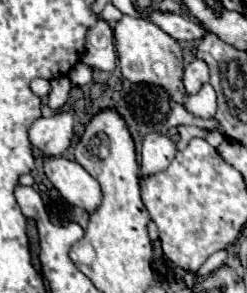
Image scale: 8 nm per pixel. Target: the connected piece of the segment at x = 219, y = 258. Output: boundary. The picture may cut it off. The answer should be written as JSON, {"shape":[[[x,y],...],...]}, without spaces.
{"shape":[[[218,250],[218,252],[214,252],[214,254],[212,254],[204,264],[202,264],[198,276],[208,276],[210,272],[218,270],[218,268],[226,262],[226,258],[228,258],[228,250]]]}

